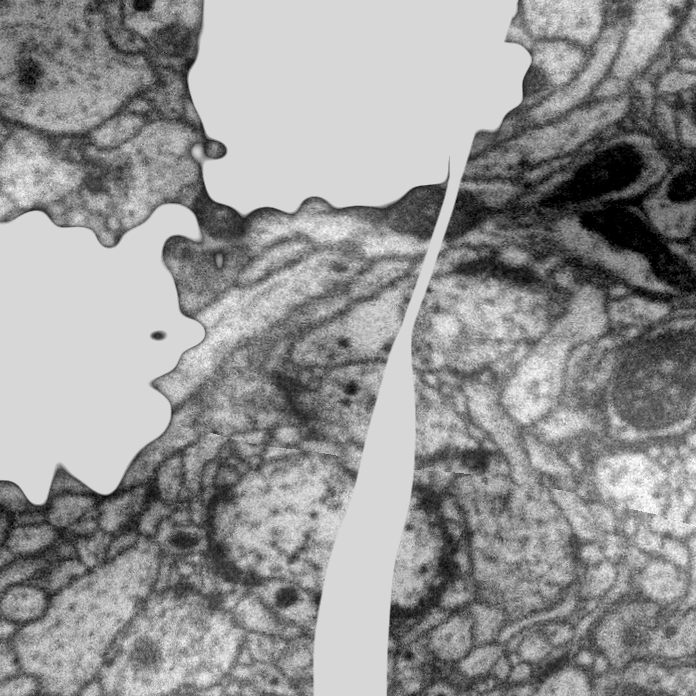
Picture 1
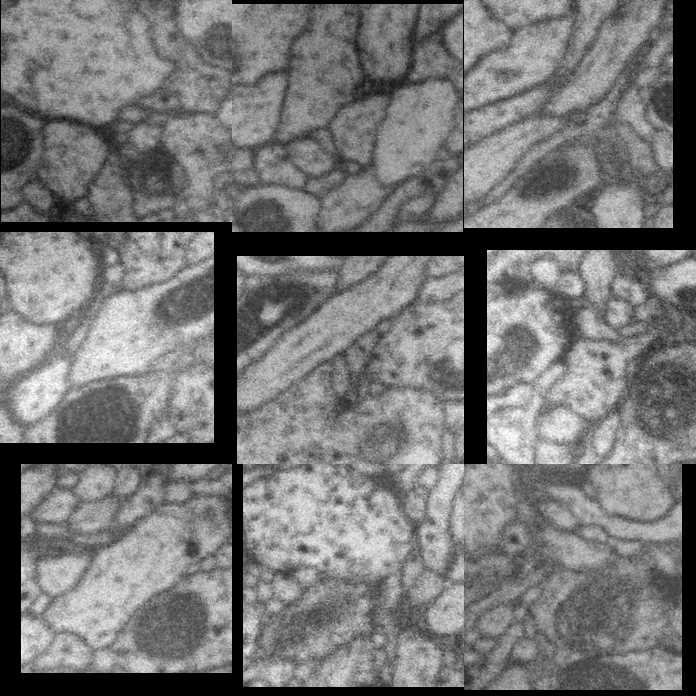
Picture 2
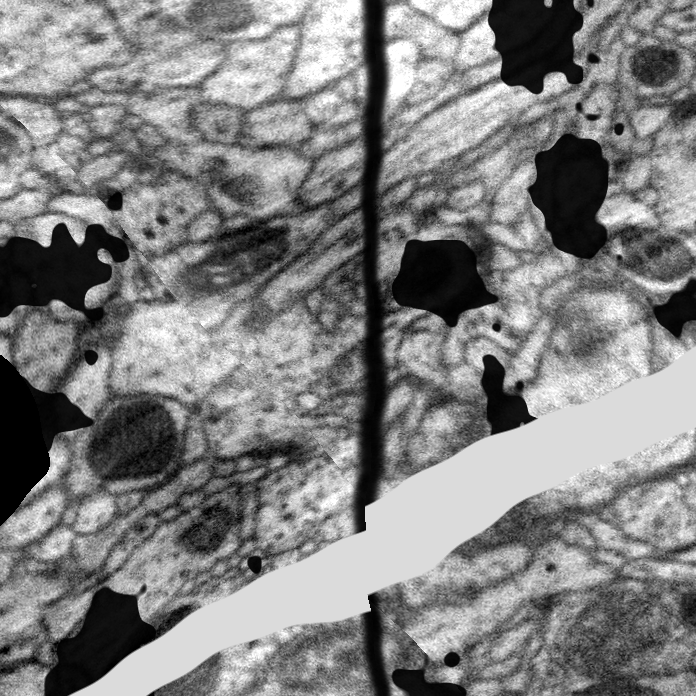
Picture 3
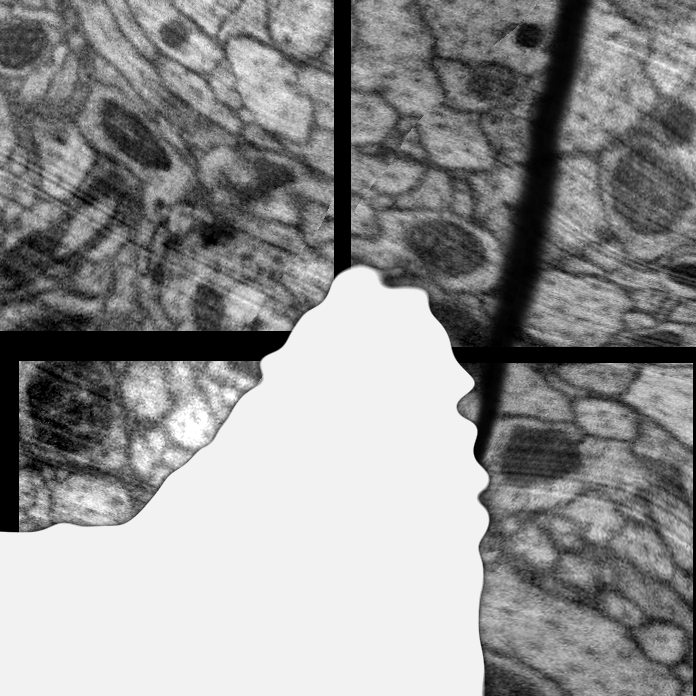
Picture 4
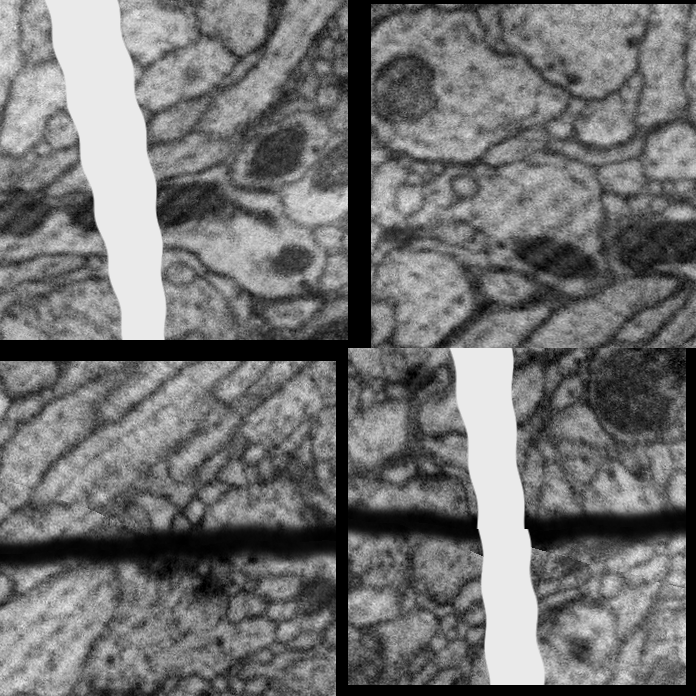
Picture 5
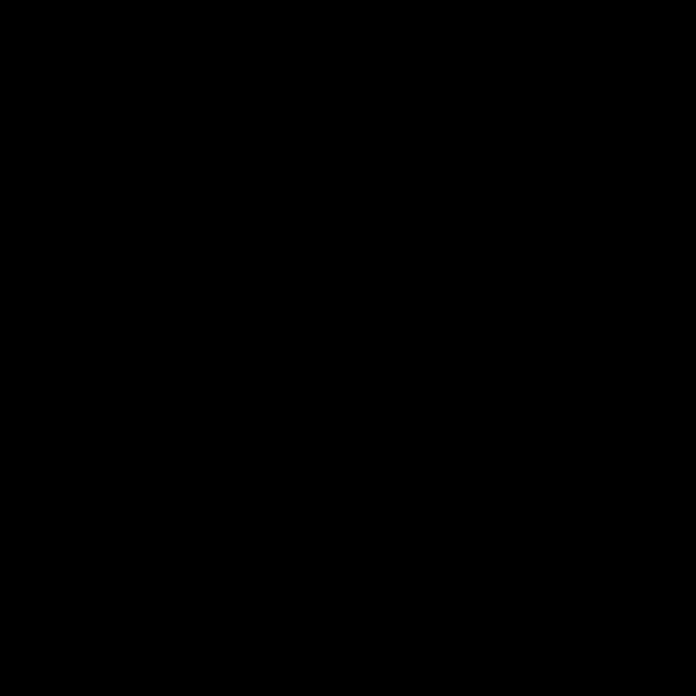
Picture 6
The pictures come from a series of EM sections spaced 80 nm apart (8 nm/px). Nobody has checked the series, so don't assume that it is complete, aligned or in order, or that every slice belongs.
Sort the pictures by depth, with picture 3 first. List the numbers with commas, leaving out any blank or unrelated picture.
3, 2, 4, 1, 5

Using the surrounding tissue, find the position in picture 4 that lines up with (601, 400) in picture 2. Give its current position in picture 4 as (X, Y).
(144, 406)

